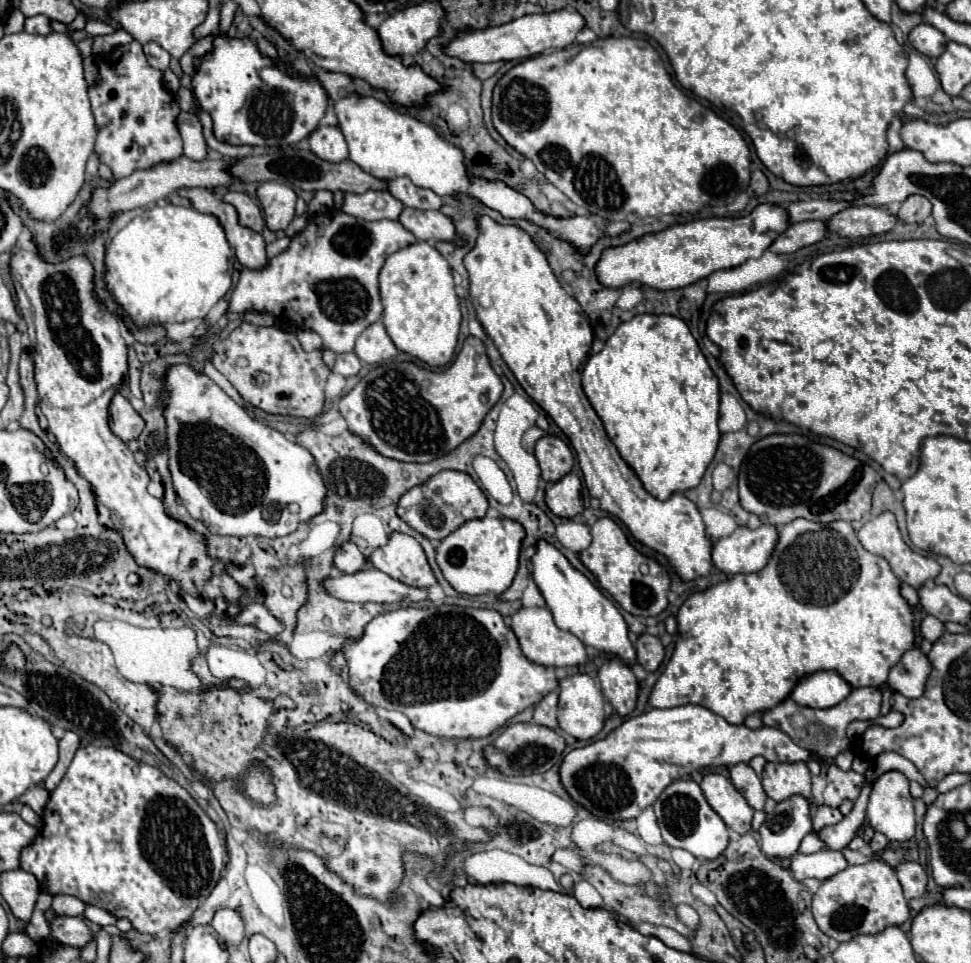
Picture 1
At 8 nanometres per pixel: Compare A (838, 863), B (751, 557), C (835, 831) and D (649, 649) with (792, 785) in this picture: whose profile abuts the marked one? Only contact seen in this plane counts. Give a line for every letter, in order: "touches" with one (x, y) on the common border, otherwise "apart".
A: apart
B: apart
C: apart
D: apart

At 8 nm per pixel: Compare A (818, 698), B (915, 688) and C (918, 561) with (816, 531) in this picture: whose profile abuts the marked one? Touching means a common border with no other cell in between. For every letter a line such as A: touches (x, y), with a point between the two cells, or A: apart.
A: touches (822, 671)
B: touches (899, 661)
C: touches (882, 556)

